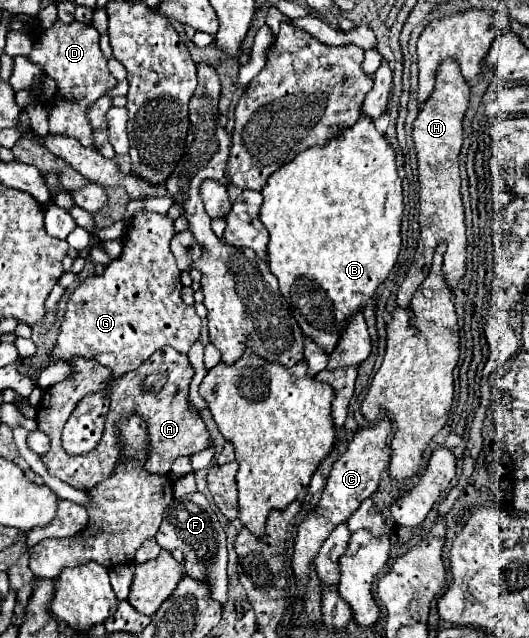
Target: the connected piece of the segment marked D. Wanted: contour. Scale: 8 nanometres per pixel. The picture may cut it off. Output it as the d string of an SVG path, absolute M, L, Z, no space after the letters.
M57 20L53 28L41 30L35 36L29 60L41 64L43 72L57 82L57 96L45 104L49 112L49 132L77 138L83 146L93 146L87 108L117 84L107 68L107 58L99 48L99 32L93 26L81 22L67 26Z

